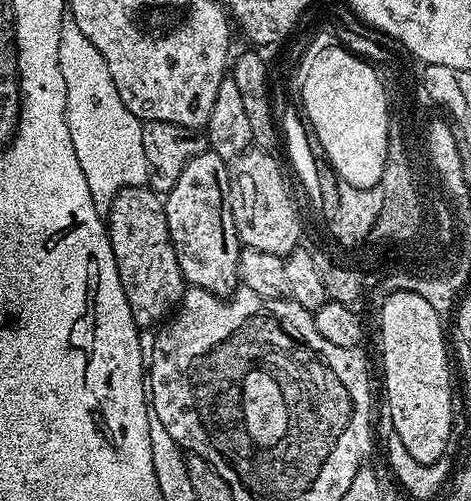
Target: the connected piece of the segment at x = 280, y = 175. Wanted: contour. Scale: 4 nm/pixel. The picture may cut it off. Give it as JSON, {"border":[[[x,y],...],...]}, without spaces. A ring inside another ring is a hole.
{"border":[[[252,147],[233,162],[233,205],[235,226],[246,248],[269,251],[269,255],[286,258],[301,244],[305,220],[295,198],[297,185],[288,166],[275,158],[274,152]]]}

